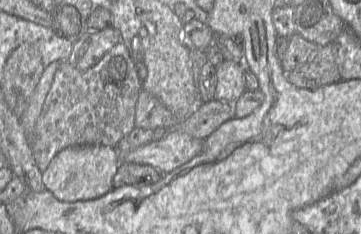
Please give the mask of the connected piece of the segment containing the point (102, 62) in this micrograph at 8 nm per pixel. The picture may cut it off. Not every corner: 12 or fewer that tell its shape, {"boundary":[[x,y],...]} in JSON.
{"boundary":[[122,40],[61,62],[30,138],[39,170],[70,146],[116,147],[142,81]]}

